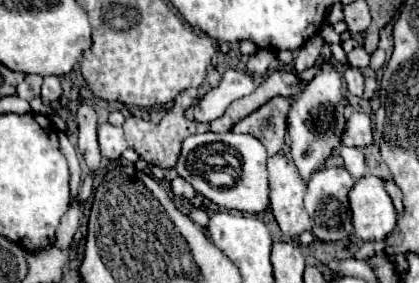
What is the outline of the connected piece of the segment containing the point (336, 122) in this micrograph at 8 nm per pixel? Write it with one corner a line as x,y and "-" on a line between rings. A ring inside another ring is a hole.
327,42
323,44
321,56
325,56
321,72
293,100
291,114
287,118
291,136
291,156
303,180
309,180
309,176
331,156
331,150
341,144
341,134
345,130
345,116
343,116
345,100
341,92
341,76
331,66
331,50

